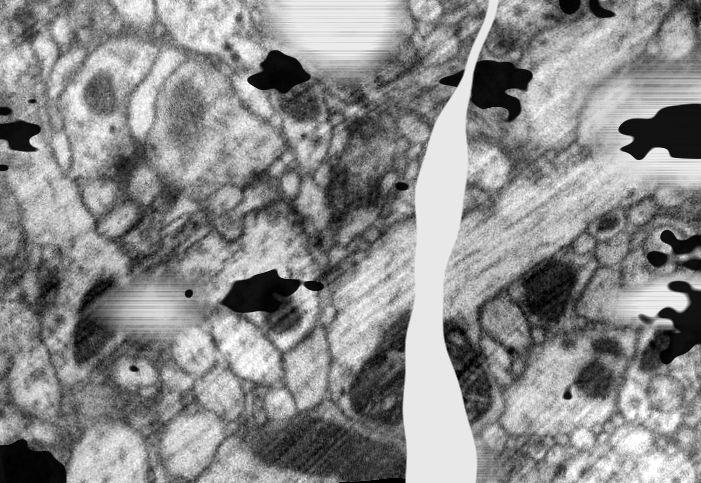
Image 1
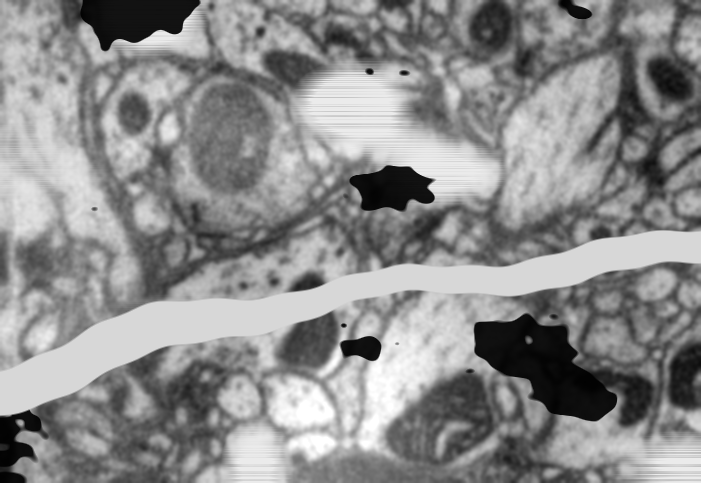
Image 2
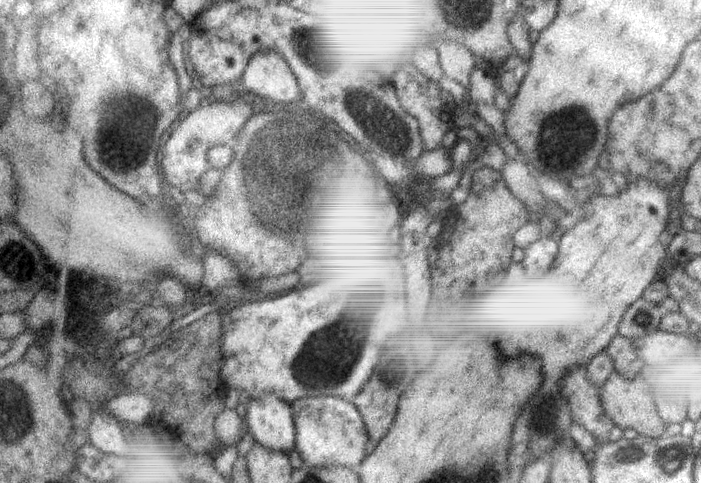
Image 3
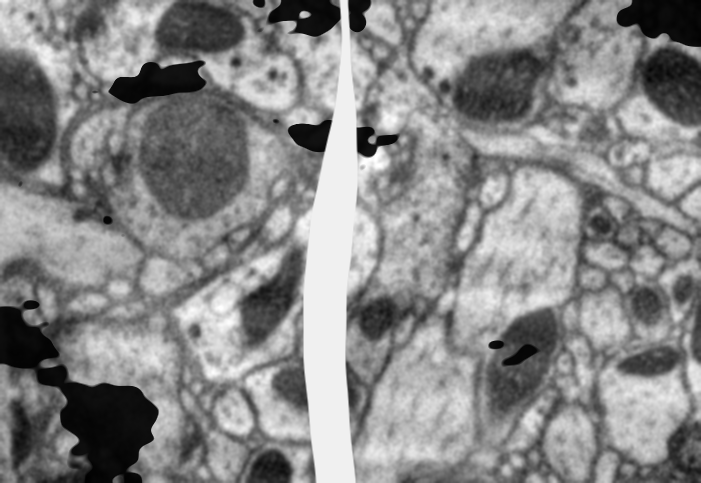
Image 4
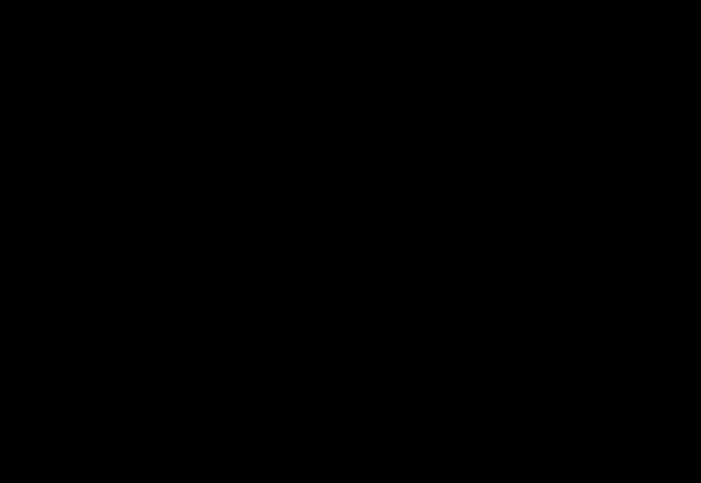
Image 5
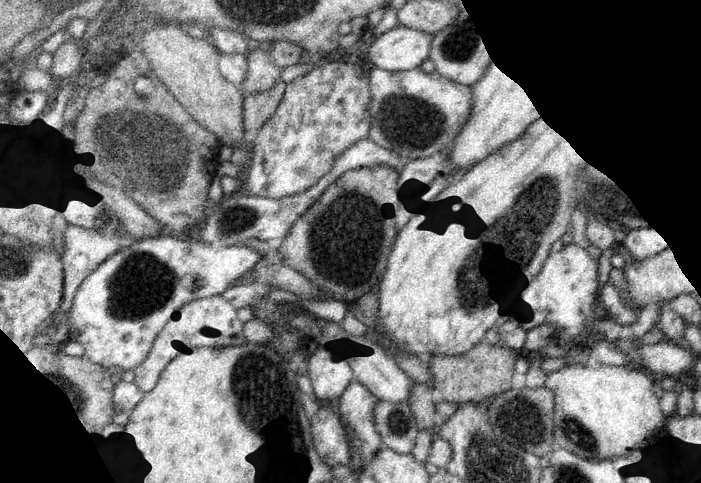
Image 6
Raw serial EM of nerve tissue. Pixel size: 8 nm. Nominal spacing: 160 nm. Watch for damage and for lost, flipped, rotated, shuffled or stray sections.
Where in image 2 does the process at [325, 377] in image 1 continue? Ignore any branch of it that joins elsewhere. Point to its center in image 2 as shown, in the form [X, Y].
[347, 385]

